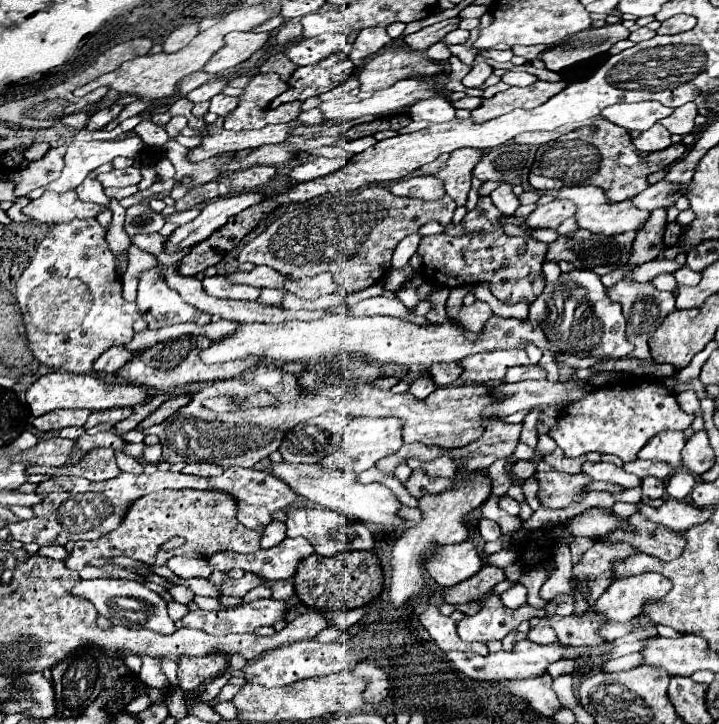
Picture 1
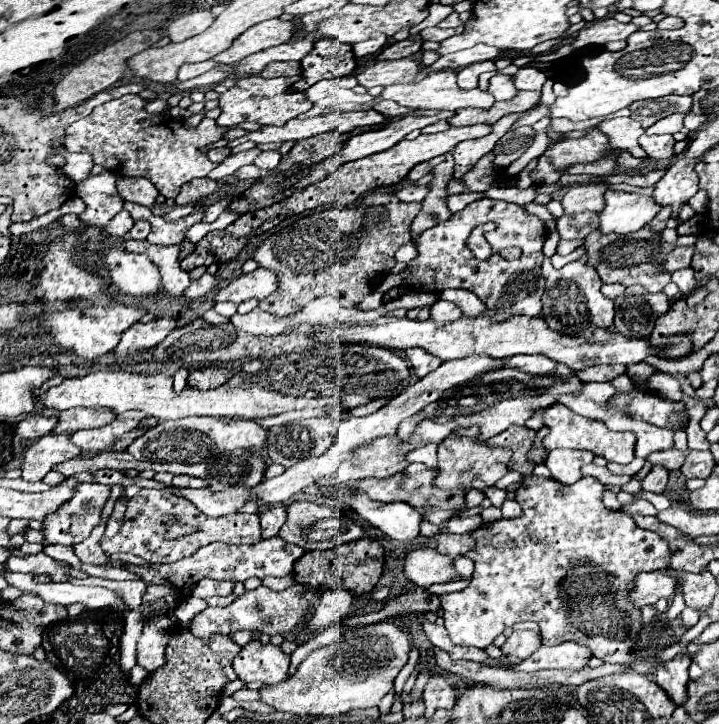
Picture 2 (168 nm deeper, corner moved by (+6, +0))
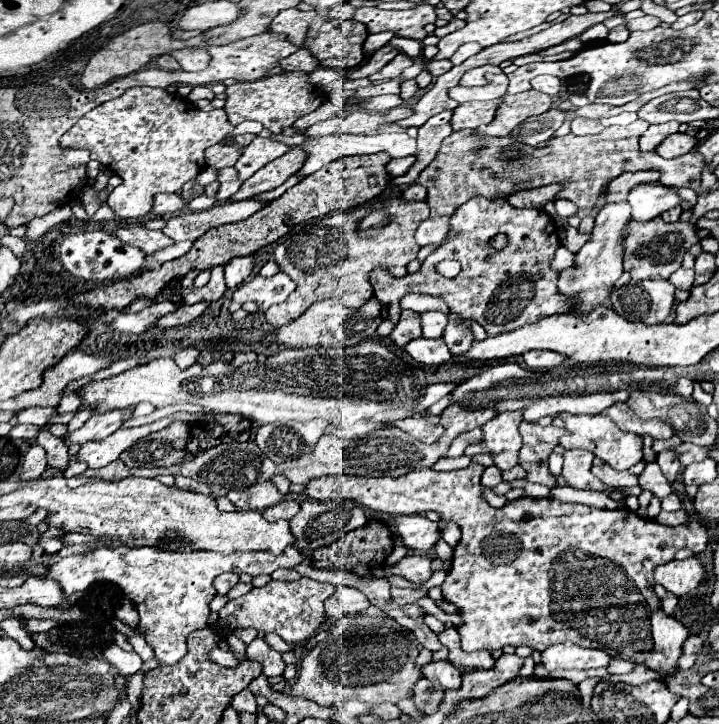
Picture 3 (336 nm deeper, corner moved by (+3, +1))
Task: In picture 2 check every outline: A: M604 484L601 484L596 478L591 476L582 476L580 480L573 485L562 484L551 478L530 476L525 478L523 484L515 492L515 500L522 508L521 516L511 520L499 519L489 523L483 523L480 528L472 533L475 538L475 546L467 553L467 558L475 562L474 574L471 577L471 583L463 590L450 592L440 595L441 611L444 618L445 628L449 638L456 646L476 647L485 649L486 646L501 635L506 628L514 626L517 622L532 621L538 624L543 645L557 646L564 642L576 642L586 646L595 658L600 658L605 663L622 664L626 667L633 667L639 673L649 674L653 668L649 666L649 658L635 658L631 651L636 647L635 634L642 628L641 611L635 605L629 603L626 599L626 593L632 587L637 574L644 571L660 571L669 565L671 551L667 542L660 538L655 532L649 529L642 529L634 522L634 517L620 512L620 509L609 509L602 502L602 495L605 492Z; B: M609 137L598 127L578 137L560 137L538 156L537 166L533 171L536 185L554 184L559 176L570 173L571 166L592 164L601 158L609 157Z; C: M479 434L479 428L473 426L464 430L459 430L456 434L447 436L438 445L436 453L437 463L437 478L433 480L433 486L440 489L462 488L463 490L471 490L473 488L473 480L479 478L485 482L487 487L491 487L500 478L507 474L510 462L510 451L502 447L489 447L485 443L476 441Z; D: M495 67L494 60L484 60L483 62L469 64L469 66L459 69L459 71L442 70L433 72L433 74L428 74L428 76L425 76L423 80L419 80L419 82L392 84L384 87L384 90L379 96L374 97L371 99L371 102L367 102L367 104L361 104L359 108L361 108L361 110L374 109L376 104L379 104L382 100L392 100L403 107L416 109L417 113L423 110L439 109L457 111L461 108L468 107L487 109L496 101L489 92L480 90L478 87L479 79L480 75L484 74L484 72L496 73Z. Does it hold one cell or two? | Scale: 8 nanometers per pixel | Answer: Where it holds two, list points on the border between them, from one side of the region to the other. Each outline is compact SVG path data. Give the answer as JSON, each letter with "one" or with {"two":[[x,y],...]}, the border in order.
{"A":"one","B":"one","C":"one","D":{"two":[[458,71],[455,78],[458,85],[464,88],[477,87]]}}

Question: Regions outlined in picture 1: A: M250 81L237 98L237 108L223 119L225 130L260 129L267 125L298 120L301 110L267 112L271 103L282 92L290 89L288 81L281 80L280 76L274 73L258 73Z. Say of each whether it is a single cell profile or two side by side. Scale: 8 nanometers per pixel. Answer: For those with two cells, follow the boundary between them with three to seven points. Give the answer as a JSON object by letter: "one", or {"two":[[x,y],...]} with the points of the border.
{"A":"one"}

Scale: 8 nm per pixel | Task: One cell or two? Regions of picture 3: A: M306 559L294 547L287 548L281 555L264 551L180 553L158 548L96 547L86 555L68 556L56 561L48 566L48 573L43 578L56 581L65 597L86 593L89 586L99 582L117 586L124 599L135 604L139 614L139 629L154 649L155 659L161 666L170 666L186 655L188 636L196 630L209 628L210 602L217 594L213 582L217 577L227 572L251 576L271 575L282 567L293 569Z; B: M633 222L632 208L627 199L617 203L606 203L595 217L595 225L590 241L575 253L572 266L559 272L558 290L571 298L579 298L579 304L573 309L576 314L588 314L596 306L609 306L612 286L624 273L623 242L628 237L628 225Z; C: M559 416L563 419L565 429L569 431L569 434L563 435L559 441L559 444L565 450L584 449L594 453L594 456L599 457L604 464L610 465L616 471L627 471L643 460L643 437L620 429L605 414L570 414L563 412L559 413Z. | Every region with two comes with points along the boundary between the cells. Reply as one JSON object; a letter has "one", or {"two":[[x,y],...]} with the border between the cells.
{"A":"one","B":"one","C":"one"}

